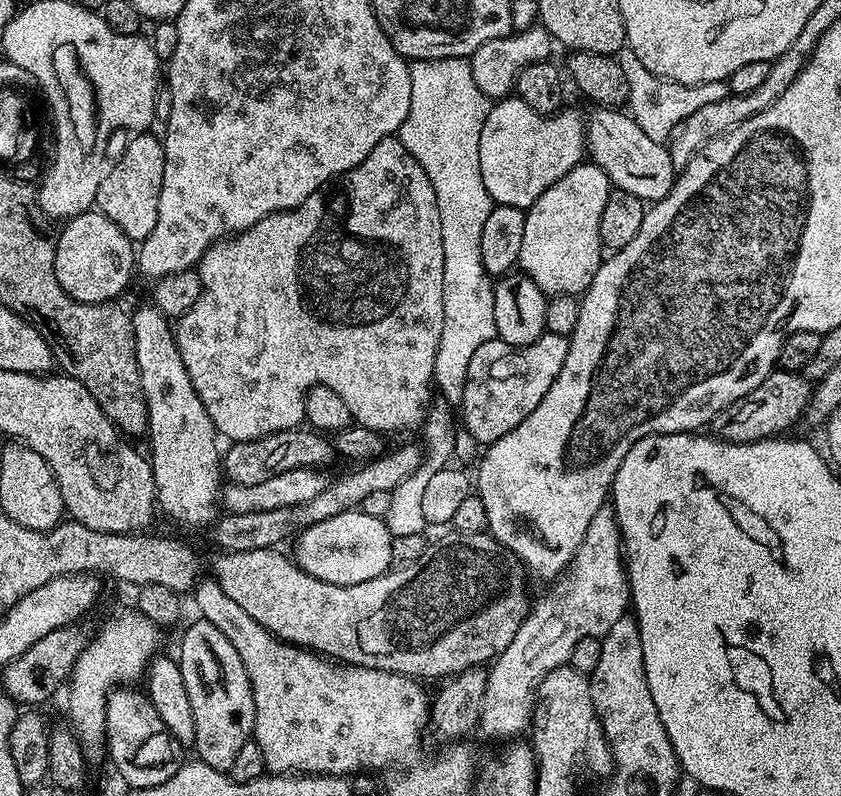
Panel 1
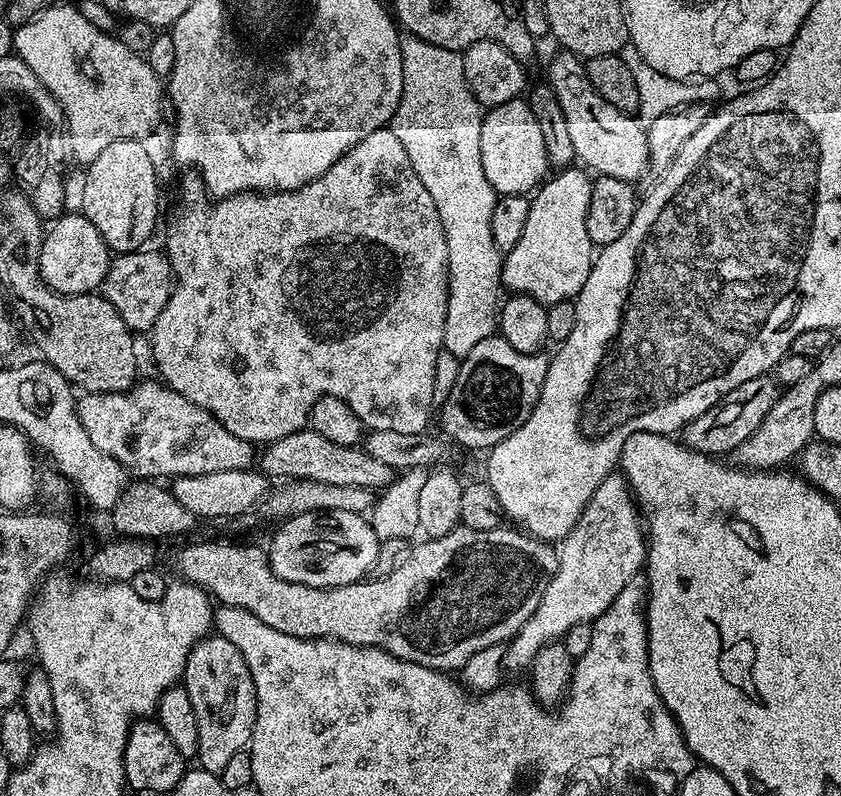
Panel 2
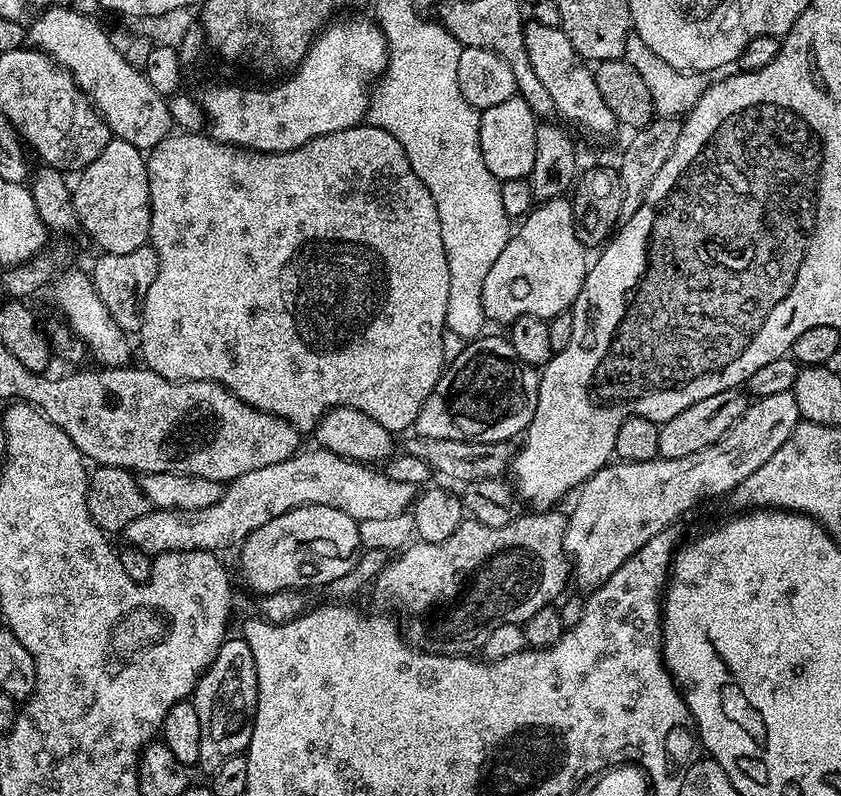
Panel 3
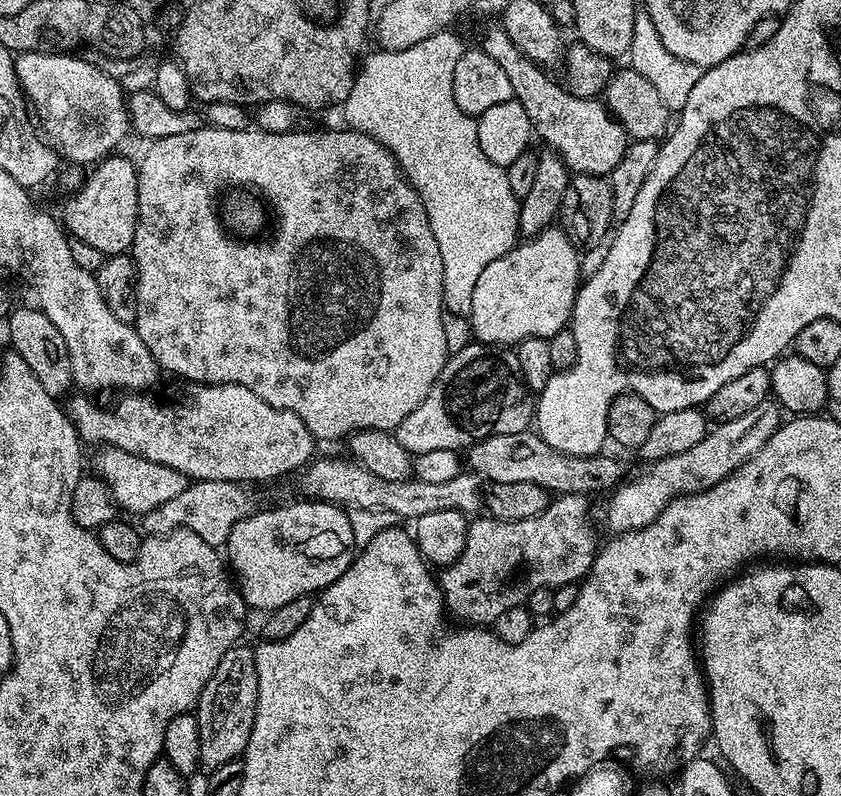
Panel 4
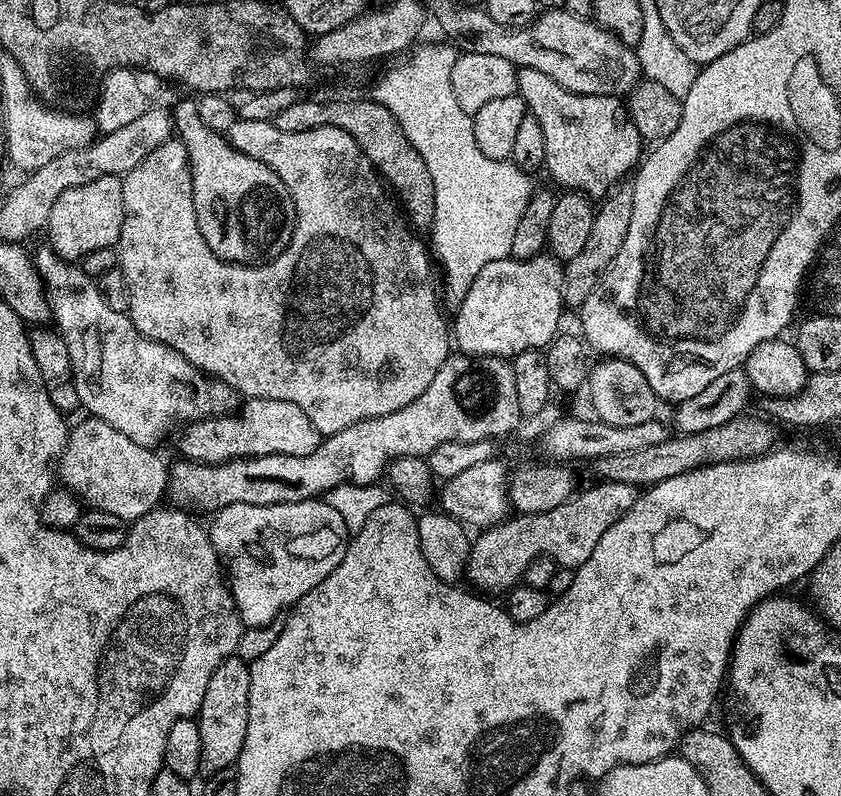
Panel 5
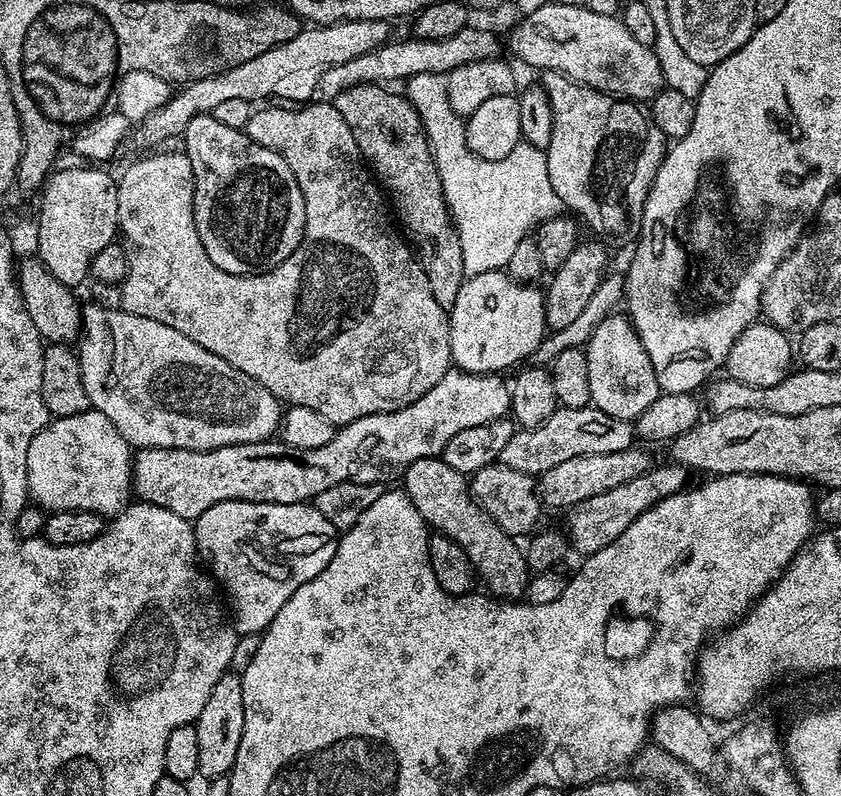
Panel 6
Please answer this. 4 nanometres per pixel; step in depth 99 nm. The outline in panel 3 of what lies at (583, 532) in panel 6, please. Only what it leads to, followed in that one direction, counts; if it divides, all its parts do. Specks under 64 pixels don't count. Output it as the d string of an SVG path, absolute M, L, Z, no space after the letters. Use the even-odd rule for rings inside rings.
M560 510L522 514L501 528L482 526L482 522L466 518L446 542L413 542L403 549L376 577L376 596L386 607L393 608L388 610L398 617L403 639L413 648L431 656L472 656L483 649L496 627L523 625L530 614L555 601L552 599L567 586L568 580L570 584L570 557L564 550L565 523L565 513Z

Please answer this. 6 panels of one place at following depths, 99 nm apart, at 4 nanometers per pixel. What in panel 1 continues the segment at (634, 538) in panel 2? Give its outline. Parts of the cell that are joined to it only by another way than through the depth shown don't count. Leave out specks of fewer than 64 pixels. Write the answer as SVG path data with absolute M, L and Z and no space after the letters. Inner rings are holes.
M605 506L598 510L598 514L594 514L594 519L590 522L590 527L585 530L582 538L582 546L578 546L578 550L574 554L570 565L570 573L559 577L551 585L552 592L548 592L540 601L533 603L528 610L528 616L522 622L522 626L518 626L518 634L514 634L514 642L510 642L510 646L506 646L506 650L502 650L502 654L497 656L495 660L491 661L488 668L488 681L486 682L486 698L482 698L482 710L480 711L480 720L478 723L479 731L484 731L488 736L512 736L508 738L516 738L519 732L527 733L530 728L530 721L532 718L532 704L529 703L535 697L538 686L542 682L542 678L546 678L546 674L550 674L550 670L561 668L563 664L569 663L571 655L574 651L574 646L581 642L582 638L587 636L597 636L603 638L607 636L608 632L614 626L614 622L618 622L618 618L622 618L629 611L630 608L630 593L628 590L628 569L624 562L624 554L622 551L622 541L620 538L620 527L616 521L616 513L612 511L611 507Z

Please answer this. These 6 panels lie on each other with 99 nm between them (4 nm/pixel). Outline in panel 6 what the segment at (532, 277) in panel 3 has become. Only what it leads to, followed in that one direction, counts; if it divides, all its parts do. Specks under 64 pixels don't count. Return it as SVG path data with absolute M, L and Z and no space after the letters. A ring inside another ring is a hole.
M504 270L467 277L462 290L458 290L458 298L454 298L448 317L453 365L461 372L500 374L505 371L503 368L515 369L532 357L546 335L544 292L538 289L536 284L520 284L511 280Z

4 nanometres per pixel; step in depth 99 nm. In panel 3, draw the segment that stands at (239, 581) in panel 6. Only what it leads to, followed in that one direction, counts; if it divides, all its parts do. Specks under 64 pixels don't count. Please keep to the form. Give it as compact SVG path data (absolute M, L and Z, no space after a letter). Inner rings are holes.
M302 506L266 522L266 526L258 526L239 545L240 568L244 571L244 580L264 596L275 592L293 590L323 589L325 584L334 582L334 578L342 578L346 570L354 567L358 559L360 546L360 525L350 514L342 514L342 510L334 510L330 506Z

